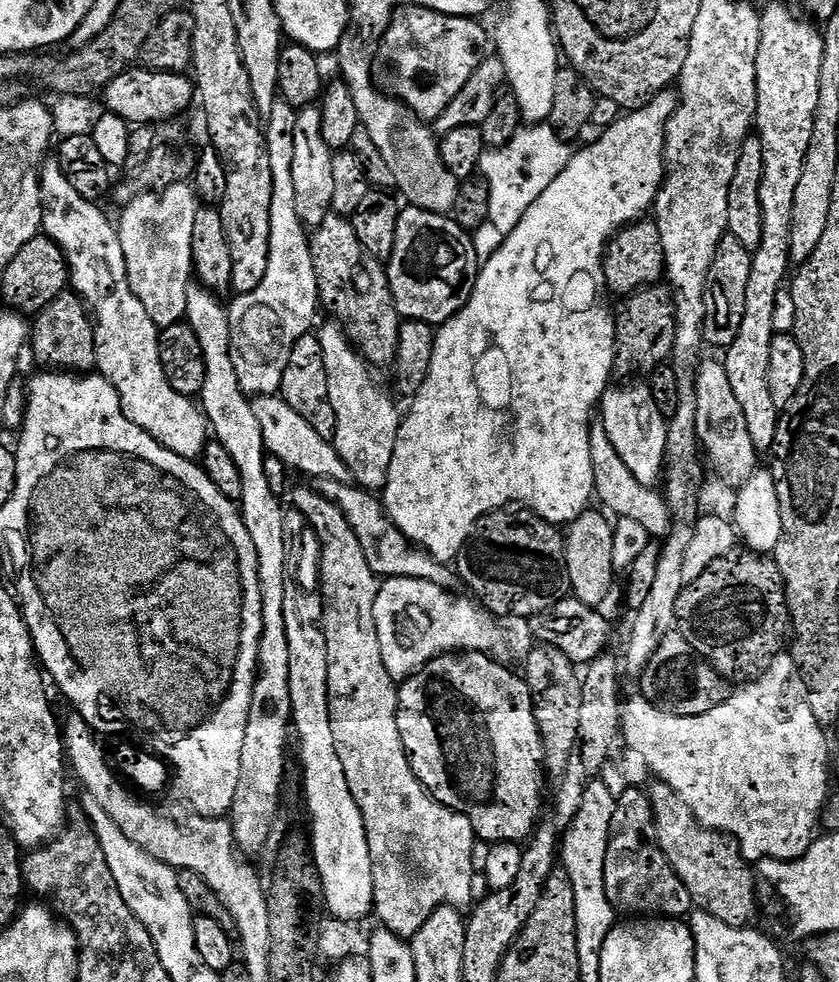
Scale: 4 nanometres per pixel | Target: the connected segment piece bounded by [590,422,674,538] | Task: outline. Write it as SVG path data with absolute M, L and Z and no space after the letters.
M600 422L592 424L590 462L596 483L595 499L601 500L605 504L603 507L613 517L621 516L624 520L633 520L638 527L645 528L652 536L664 538L668 535L674 527L671 512L673 509L668 500L661 493L659 496L659 491L656 488L642 486L642 482L638 482L638 478L634 478L634 474L630 474L630 470L626 470L626 462L622 462L621 455L614 448L614 442L610 442L607 431L604 429L603 423Z

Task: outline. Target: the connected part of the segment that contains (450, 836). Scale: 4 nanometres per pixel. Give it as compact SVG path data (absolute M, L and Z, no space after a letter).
M315 487L298 489L292 500L294 508L305 516L308 528L318 541L320 592L324 595L322 627L328 647L330 730L334 730L334 746L338 750L338 758L342 758L342 766L346 769L350 794L354 794L354 802L358 802L358 810L362 810L362 822L366 826L376 891L374 916L384 923L381 925L387 931L396 936L411 938L422 930L423 924L440 907L451 905L464 910L473 903L472 859L476 856L478 837L463 812L454 812L442 806L425 792L424 785L414 774L408 755L404 752L396 721L398 684L384 665L374 622L378 577L366 562L366 554L362 550L358 535L354 534L336 502L325 498Z

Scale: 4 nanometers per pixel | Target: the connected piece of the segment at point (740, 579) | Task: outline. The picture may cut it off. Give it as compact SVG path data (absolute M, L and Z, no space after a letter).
M733 550L726 556L722 556L710 562L710 566L698 578L687 581L681 590L680 596L677 598L675 627L686 638L686 642L690 642L692 651L696 653L700 659L709 664L712 669L719 675L723 676L725 681L747 682L760 675L768 666L768 661L781 651L780 648L784 644L784 635L790 632L790 617L788 614L788 596L784 593L784 583L782 582L782 574L778 570L775 559L771 555L761 554L759 552L749 550Z

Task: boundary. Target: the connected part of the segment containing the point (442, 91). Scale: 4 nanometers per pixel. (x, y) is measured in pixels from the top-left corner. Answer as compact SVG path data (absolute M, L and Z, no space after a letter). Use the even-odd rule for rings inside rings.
M408 2L405 8L397 7L378 49L378 60L379 63L384 63L384 76L388 79L387 91L401 104L412 109L421 120L436 121L442 110L446 110L448 103L458 98L458 90L462 90L462 86L470 82L470 74L474 74L474 70L478 70L478 66L486 58L488 46L490 48L490 36L489 33L488 36L484 33L480 23L476 18L447 16L429 8L419 8L414 2ZM423 76L429 76L432 84L424 84Z

